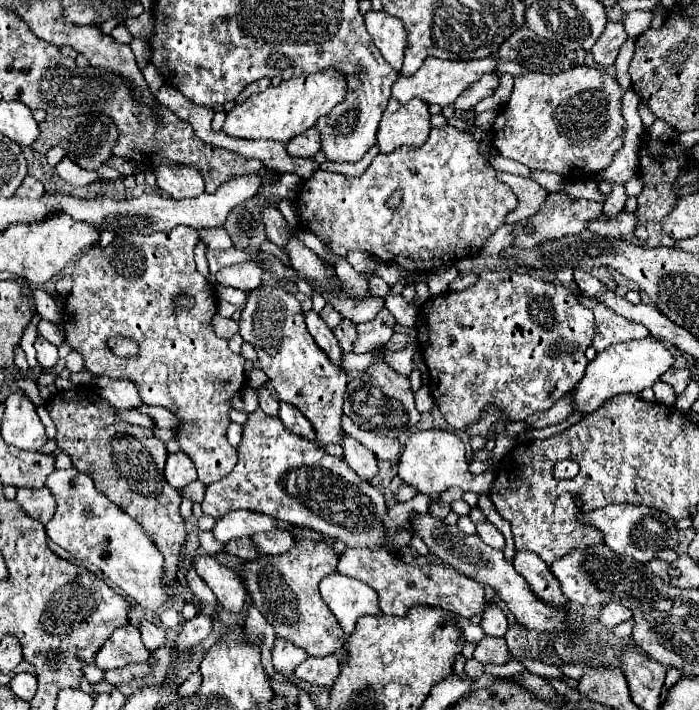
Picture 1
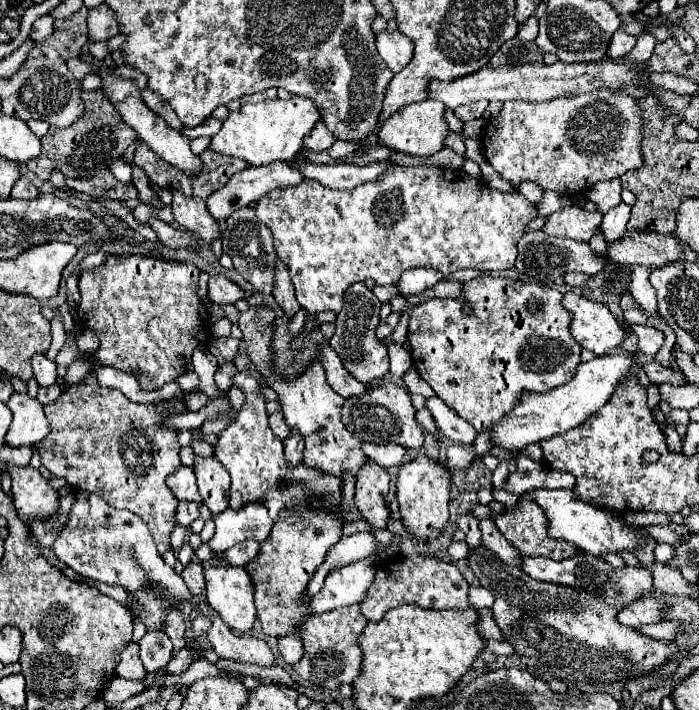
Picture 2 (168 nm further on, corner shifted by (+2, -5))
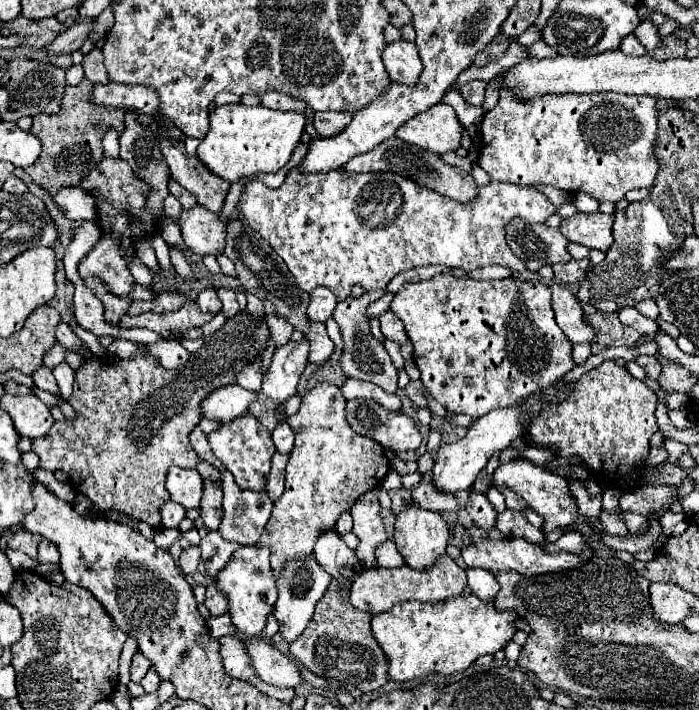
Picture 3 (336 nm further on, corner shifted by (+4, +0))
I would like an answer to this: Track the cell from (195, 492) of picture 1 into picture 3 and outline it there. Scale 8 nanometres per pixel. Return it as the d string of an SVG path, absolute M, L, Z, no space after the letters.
M164 502L164 508L162 508L162 524L168 526L168 528L178 528L178 524L186 518L186 510L182 508L182 504L178 502Z

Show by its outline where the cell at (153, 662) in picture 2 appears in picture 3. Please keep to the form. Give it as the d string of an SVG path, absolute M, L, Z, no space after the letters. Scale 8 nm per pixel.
M150 666L148 668L148 672L146 672L146 676L142 678L142 688L146 690L146 692L154 692L154 690L158 690L158 684L160 684L160 678L158 678L158 674L154 672L154 666Z

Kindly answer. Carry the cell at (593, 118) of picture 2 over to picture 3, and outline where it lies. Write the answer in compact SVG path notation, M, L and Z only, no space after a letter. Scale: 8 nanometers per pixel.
M500 92L498 104L486 112L480 134L482 146L478 164L488 172L494 182L510 182L518 186L554 186L574 192L586 192L596 200L618 202L628 190L650 188L658 172L658 162L652 154L658 128L656 98L634 96L634 94L564 94L564 96L542 96L530 102L516 102L508 92Z

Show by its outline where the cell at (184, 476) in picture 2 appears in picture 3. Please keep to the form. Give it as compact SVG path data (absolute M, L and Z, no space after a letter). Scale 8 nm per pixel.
M172 466L168 470L166 488L168 488L172 500L182 504L186 510L200 506L202 476L198 474L198 470L186 470L186 468Z

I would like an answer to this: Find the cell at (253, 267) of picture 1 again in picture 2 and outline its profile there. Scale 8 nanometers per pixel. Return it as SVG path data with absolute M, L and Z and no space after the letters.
M216 275L210 277L208 281L208 299L216 305L228 305L228 303L236 303L238 299L244 299L244 291L226 277Z

